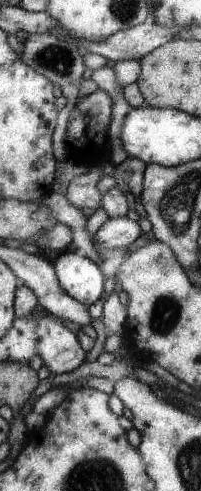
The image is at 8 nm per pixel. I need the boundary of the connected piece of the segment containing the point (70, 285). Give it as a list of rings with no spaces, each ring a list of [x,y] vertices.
[[[70,248],[54,262],[64,290],[87,307],[105,297],[105,274],[91,254]]]

